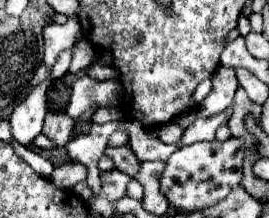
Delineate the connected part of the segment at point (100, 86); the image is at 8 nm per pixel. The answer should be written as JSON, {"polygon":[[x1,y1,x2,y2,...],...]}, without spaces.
{"polygon":[[79,76,77,82,73,84,73,94,71,94,71,102,67,106,67,114,75,120,79,118,87,108,95,106,111,106,111,104,119,104,121,100,121,84,119,80,105,80,105,82,97,82,93,78]]}

